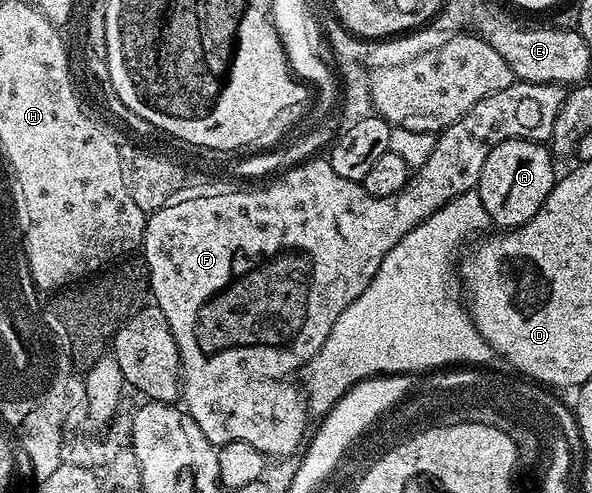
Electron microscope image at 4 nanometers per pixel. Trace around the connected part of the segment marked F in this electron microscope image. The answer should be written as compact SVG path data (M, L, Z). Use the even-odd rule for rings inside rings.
M515 81L511 85L507 85L507 89L499 89L499 93L491 93L491 97L483 97L483 101L479 101L475 105L471 105L471 109L463 117L459 117L459 121L455 121L455 125L446 127L444 131L437 135L435 141L435 149L431 151L431 157L427 157L427 161L419 168L416 168L415 173L410 174L409 183L400 191L398 195L391 197L371 197L365 192L360 182L356 179L348 179L347 177L339 177L335 173L332 162L328 158L313 157L308 162L298 164L296 167L291 167L289 170L283 170L272 181L266 182L266 187L257 187L254 191L243 191L244 189L236 189L233 192L225 193L223 196L217 197L182 197L174 202L167 204L165 207L154 211L145 221L145 265L149 273L149 289L151 299L155 306L163 313L163 317L167 317L167 325L171 329L171 333L175 337L175 345L179 349L179 357L181 358L181 394L184 410L188 411L190 417L195 421L195 425L199 425L199 429L203 429L203 437L207 437L207 441L211 441L214 447L222 447L225 443L231 441L247 441L247 445L255 445L255 449L259 449L266 457L273 455L293 455L302 450L303 444L306 442L307 433L305 430L309 427L311 416L307 406L307 400L303 394L302 388L296 382L288 383L289 375L296 376L298 372L308 365L311 357L315 357L315 353L319 353L319 349L323 345L323 341L327 341L327 337L331 333L331 325L335 325L335 321L339 321L339 313L343 313L343 309L347 309L347 305L351 305L351 301L355 301L355 297L359 297L359 293L363 293L363 289L367 289L367 285L371 285L371 281L375 277L375 273L379 273L379 265L383 265L383 257L387 257L387 253L391 253L391 249L395 249L395 245L399 245L399 241L403 241L403 237L407 237L407 233L411 233L411 229L415 229L415 225L422 223L427 217L431 217L431 213L435 213L445 203L450 203L455 197L460 195L470 194L476 188L479 181L479 173L483 173L483 161L487 161L487 153L491 153L491 149L495 145L499 145L508 139L530 139L536 143L548 144L553 138L553 130L555 129L555 117L559 117L559 109L563 109L563 101L567 94L566 88L560 83L522 83Z

